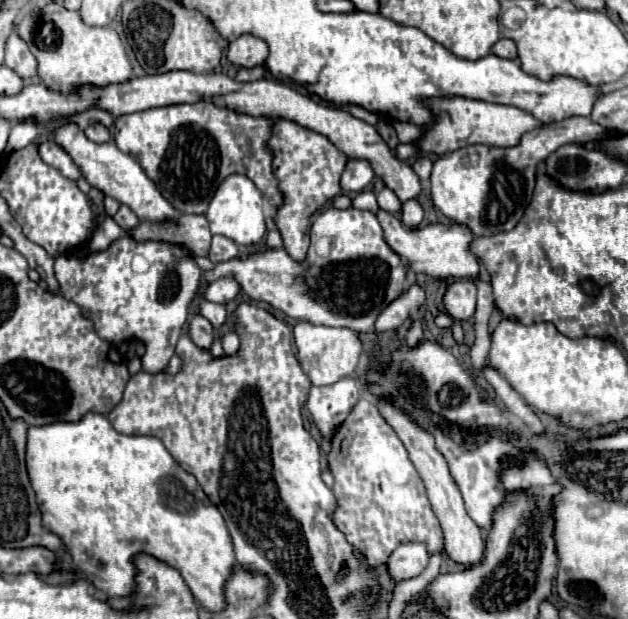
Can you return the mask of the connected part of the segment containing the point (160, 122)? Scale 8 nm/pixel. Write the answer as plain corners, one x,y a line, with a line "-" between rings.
194,102
194,104
170,104
160,108
150,108
134,114
124,114
114,122
114,140
122,152
128,152
144,172
156,182
160,194
182,214
206,214
208,204
216,192
216,188
230,174
246,174
256,188
266,196
272,208
278,208
284,200
284,194
278,188
278,180
272,172
272,152
268,148
268,140
272,136
274,118
268,116
248,116
234,112
232,108
216,106
212,102

